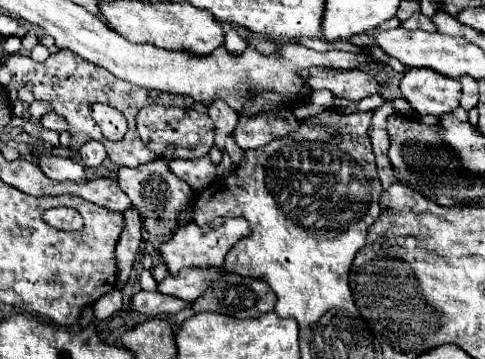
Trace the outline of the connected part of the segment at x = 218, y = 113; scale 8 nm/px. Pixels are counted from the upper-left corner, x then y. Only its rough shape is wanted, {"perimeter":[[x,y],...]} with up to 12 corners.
{"perimeter":[[216,99],[208,107],[214,121],[214,145],[224,151],[226,137],[238,123],[236,111]]}

